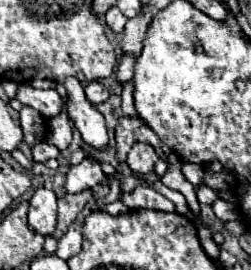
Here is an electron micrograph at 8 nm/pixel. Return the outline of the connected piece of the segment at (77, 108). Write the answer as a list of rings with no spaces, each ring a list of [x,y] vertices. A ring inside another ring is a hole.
[[[68,77],[64,81],[64,87],[68,91],[68,99],[66,99],[68,117],[82,133],[82,139],[94,149],[104,149],[108,145],[108,133],[102,113],[86,99],[84,87],[76,77]]]

